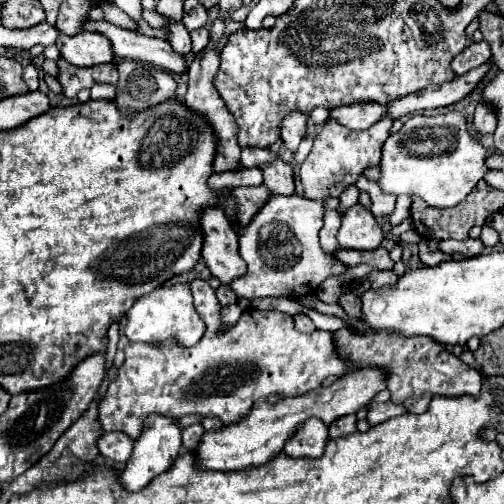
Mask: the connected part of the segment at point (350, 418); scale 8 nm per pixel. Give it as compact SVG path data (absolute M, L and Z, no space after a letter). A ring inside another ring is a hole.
M356 414L342 416L342 420L336 420L336 424L330 426L330 440L342 438L342 436L350 436L350 434L354 434L356 430L358 430L358 428L356 428Z

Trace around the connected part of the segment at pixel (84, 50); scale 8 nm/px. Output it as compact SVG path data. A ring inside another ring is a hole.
M82 32L76 36L62 34L56 42L60 56L74 66L96 66L112 62L112 46L104 36L98 36L96 32Z

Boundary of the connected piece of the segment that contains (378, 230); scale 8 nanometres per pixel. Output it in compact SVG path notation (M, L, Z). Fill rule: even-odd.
M360 204L348 208L348 212L344 212L342 216L342 226L338 230L338 244L342 248L348 248L348 250L376 250L384 240L384 232L382 232L382 226L374 220L372 212L370 210L364 210Z

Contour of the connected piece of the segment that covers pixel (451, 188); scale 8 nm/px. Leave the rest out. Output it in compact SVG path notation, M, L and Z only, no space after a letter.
M460 112L440 116L412 116L402 130L390 134L382 146L378 186L386 194L420 196L432 208L460 204L486 174L486 150L470 134Z

